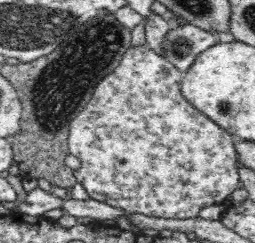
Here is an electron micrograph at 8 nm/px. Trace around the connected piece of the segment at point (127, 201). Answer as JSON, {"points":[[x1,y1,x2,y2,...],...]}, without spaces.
{"points":[[147,45,129,49,122,55,121,63,109,75,105,75,93,89,93,95,89,97,89,102,85,108,70,121,70,130,68,135,68,148,70,153,80,159,80,166,73,169,73,175,76,183,81,184,89,198,107,204,111,207,123,210,127,214,143,214,145,216,165,219,189,219,197,218,199,209,221,203,229,197,235,189,239,189,239,172,237,172,238,151,234,144,234,136,227,130,219,127,219,124,208,119,201,111,198,111,187,98,182,94,180,88,180,79,183,73,160,56,152,51]]}

